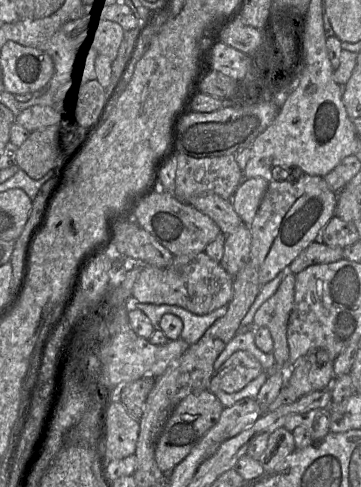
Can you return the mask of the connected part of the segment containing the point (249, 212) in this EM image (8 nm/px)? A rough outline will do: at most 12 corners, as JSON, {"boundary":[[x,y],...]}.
{"boundary":[[247,179],[231,199],[235,212],[252,224],[268,185]]}

